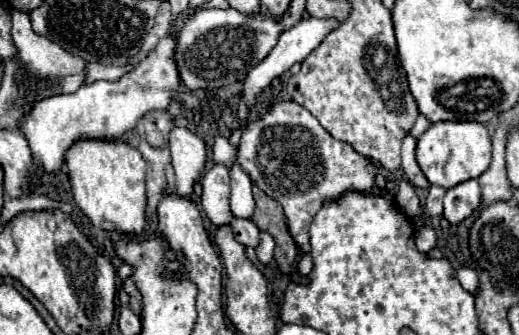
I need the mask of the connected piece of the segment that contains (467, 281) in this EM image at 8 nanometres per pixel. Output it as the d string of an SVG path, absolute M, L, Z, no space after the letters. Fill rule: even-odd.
M460 267L460 269L456 271L456 277L458 277L460 285L462 285L468 293L472 293L472 295L478 293L478 289L480 289L480 281L478 281L478 273L476 273L474 269Z

